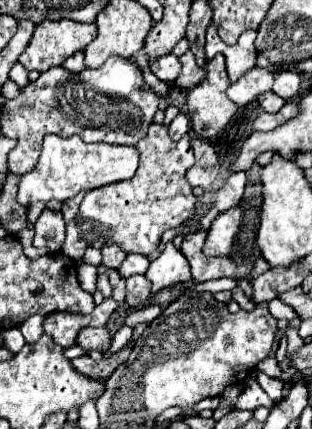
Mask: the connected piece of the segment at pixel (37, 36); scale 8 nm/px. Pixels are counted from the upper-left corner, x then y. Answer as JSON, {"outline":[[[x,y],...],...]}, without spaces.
{"outline":[[[70,19],[42,21],[36,25],[34,37],[26,51],[20,55],[20,63],[28,71],[48,71],[50,67],[62,65],[66,57],[86,49],[98,35],[96,23],[76,23]]]}

